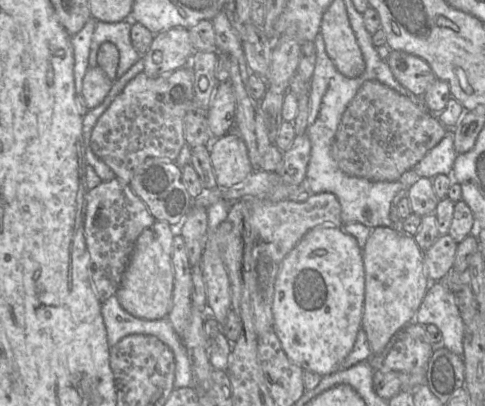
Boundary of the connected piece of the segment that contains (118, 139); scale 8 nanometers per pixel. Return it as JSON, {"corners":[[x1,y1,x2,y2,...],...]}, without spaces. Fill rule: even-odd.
{"corners":[[191,63,157,78,137,74,99,117,91,134,93,153,108,165,116,178,129,184,138,166,147,159,175,161,185,144,184,117,194,102,194,71]]}

